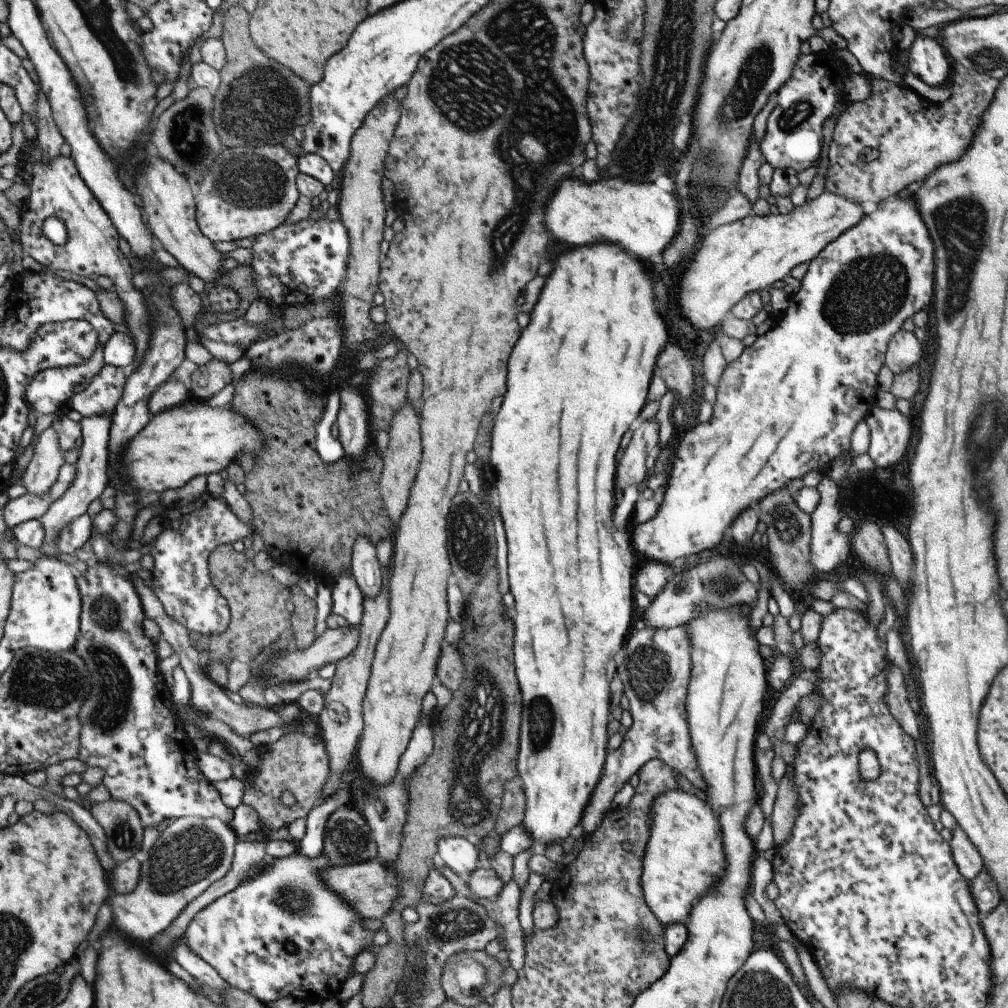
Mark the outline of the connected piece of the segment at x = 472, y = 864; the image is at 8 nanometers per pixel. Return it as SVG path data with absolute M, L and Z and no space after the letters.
M447 836L439 839L436 847L437 861L463 879L481 865L478 850L469 839Z

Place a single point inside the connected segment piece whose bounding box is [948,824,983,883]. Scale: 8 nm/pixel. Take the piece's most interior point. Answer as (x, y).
(967, 860)

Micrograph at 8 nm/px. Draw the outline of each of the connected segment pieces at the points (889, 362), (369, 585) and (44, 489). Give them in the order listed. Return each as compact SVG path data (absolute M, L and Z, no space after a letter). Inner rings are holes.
M899 329L887 345L884 356L884 365L893 373L903 373L911 366L911 354L919 358L921 344L915 340L912 332Z
M367 537L354 540L349 564L363 598L375 596L380 589L382 570L376 557L376 546Z
M47 427L38 436L32 460L21 479L27 492L38 495L47 494L57 482L60 470L65 464L65 451L60 443L58 430Z

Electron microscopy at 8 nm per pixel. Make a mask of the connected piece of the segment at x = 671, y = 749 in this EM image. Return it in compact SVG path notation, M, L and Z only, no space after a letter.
M686 624L668 629L637 626L637 630L627 636L625 656L617 668L617 676L623 684L622 692L629 703L628 712L632 723L625 730L619 746L607 754L599 784L593 788L591 798L579 819L577 831L582 831L585 837L599 827L602 818L611 811L611 798L615 792L619 792L631 775L651 759L660 760L685 776L695 788L703 788L688 737L684 705L691 670Z

